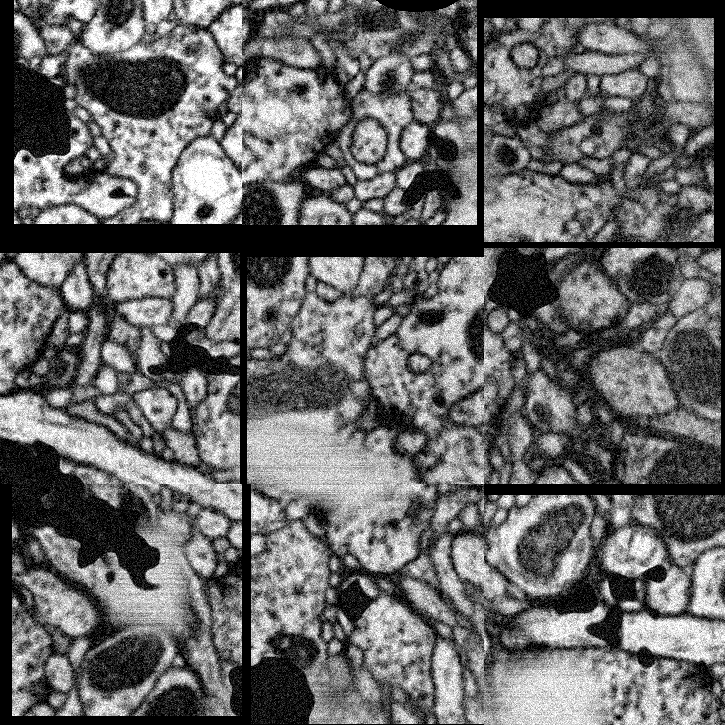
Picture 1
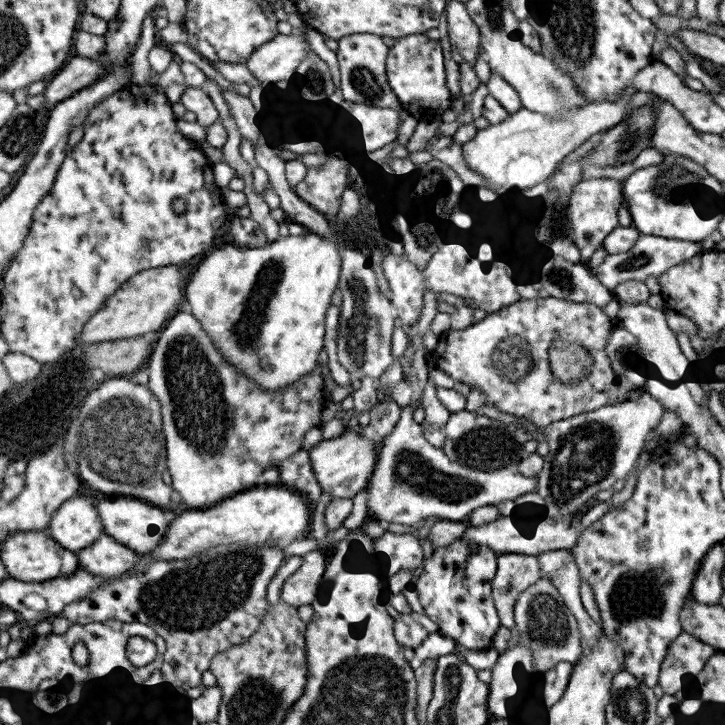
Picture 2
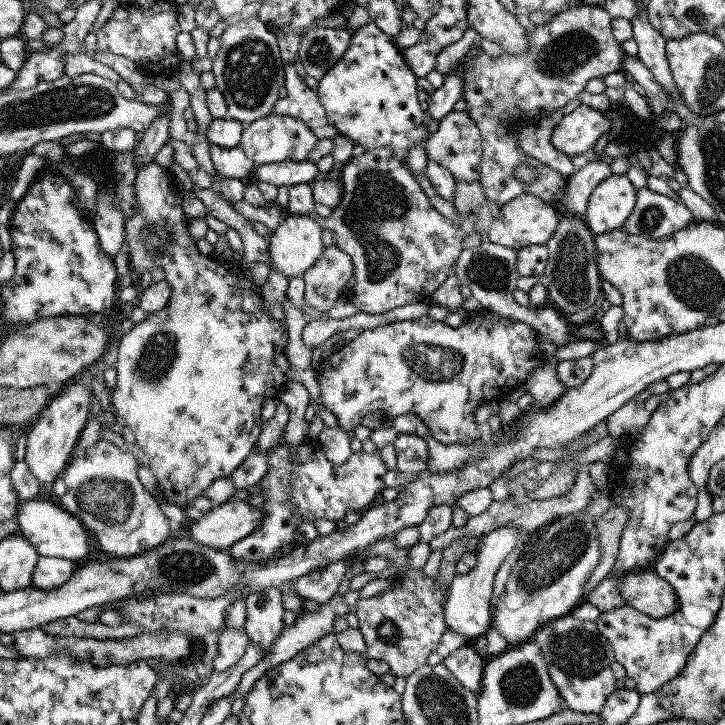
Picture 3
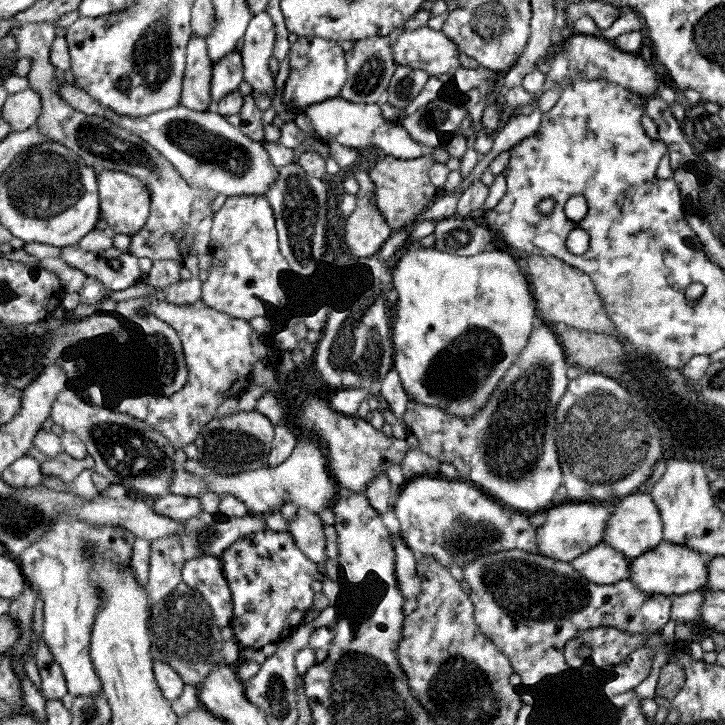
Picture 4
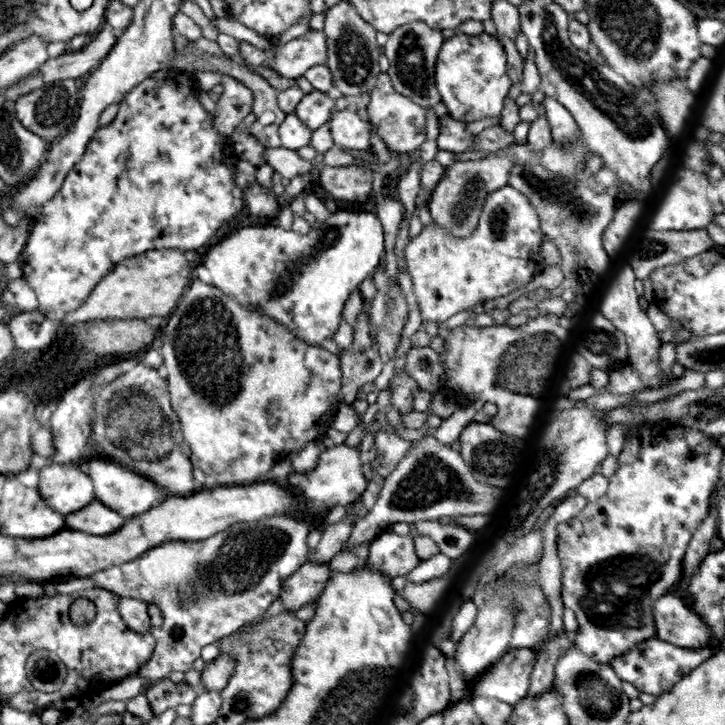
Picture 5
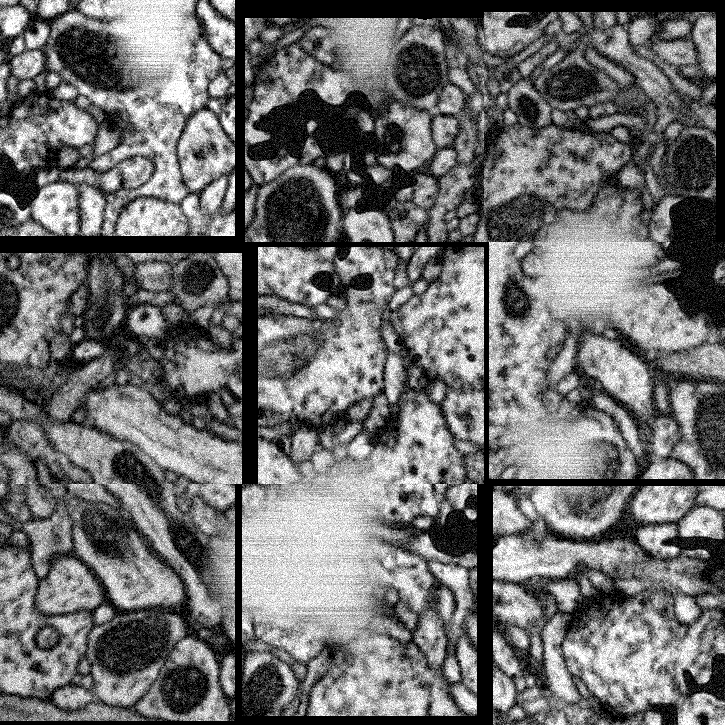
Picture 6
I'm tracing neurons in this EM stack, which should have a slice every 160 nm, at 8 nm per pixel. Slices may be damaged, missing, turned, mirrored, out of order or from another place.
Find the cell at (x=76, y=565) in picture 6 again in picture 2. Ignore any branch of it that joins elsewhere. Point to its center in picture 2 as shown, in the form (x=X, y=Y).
(x=713, y=624)

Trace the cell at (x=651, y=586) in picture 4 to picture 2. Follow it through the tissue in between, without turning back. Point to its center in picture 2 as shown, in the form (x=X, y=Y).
(x=27, y=556)

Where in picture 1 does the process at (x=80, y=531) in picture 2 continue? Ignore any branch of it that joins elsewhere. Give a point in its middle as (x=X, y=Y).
(x=667, y=593)

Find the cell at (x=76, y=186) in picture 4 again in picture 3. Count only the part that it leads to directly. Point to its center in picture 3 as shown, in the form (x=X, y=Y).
(x=608, y=206)

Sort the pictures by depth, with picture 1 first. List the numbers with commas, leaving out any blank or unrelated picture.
1, 6, 3, 5, 2, 4

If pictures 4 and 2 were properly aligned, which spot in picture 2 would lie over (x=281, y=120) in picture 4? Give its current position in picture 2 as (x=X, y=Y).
(x=443, y=120)

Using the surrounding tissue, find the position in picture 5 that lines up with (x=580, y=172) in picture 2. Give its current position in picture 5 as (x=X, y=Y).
(x=627, y=190)

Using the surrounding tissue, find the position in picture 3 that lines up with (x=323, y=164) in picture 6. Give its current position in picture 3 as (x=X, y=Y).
(x=349, y=157)

